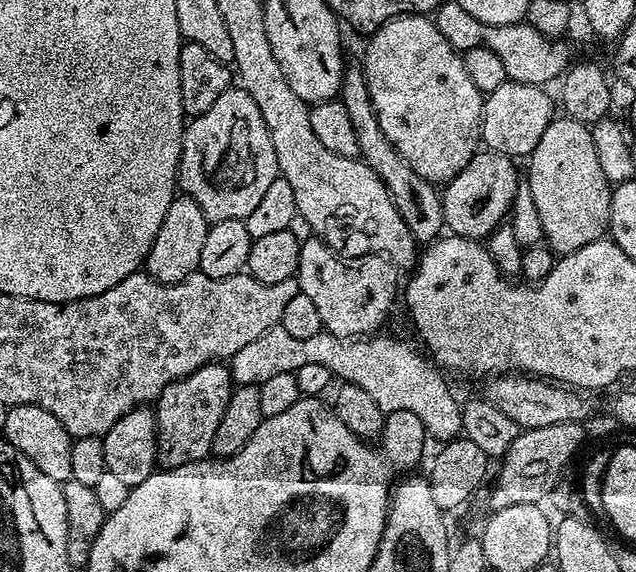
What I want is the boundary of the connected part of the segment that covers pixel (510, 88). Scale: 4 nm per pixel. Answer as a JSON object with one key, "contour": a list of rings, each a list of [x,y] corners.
{"contour":[[[509,81],[498,85],[498,89],[487,92],[480,122],[480,137],[483,146],[487,150],[513,157],[531,155],[538,141],[542,141],[542,133],[546,133],[546,125],[550,125],[554,118],[553,96],[551,99],[544,91],[547,90],[543,86],[534,83]]]}

